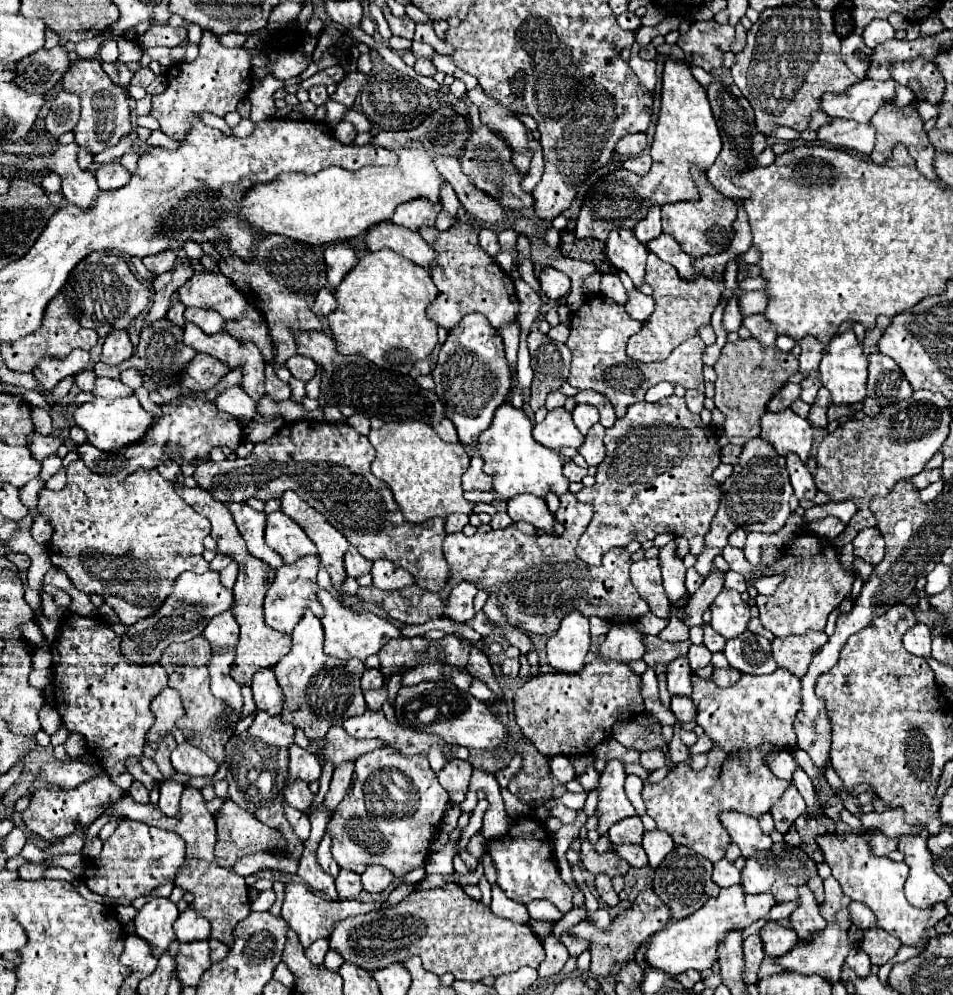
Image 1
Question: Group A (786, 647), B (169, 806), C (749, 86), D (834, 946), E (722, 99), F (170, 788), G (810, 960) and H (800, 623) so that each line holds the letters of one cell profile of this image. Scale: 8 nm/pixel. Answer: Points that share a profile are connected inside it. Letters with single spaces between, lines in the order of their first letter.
A
B F
C
D G
E
H

